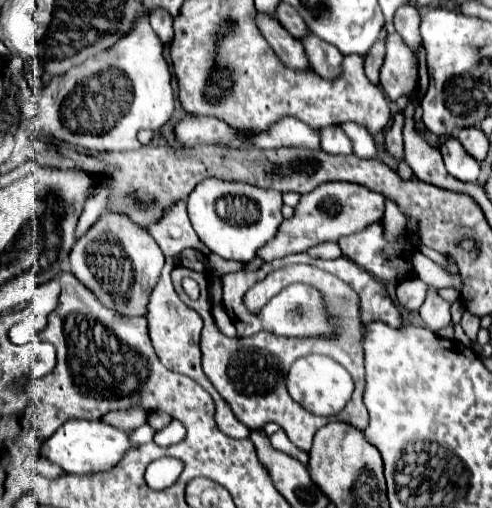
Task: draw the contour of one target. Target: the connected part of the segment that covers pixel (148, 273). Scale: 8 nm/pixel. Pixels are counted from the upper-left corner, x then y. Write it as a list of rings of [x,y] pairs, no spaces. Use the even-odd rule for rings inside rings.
[[[103,213],[99,221],[75,243],[69,253],[69,269],[85,287],[89,287],[103,303],[125,313],[145,315],[147,301],[153,285],[159,279],[159,271],[165,263],[155,239],[141,225],[131,223],[123,213]]]

